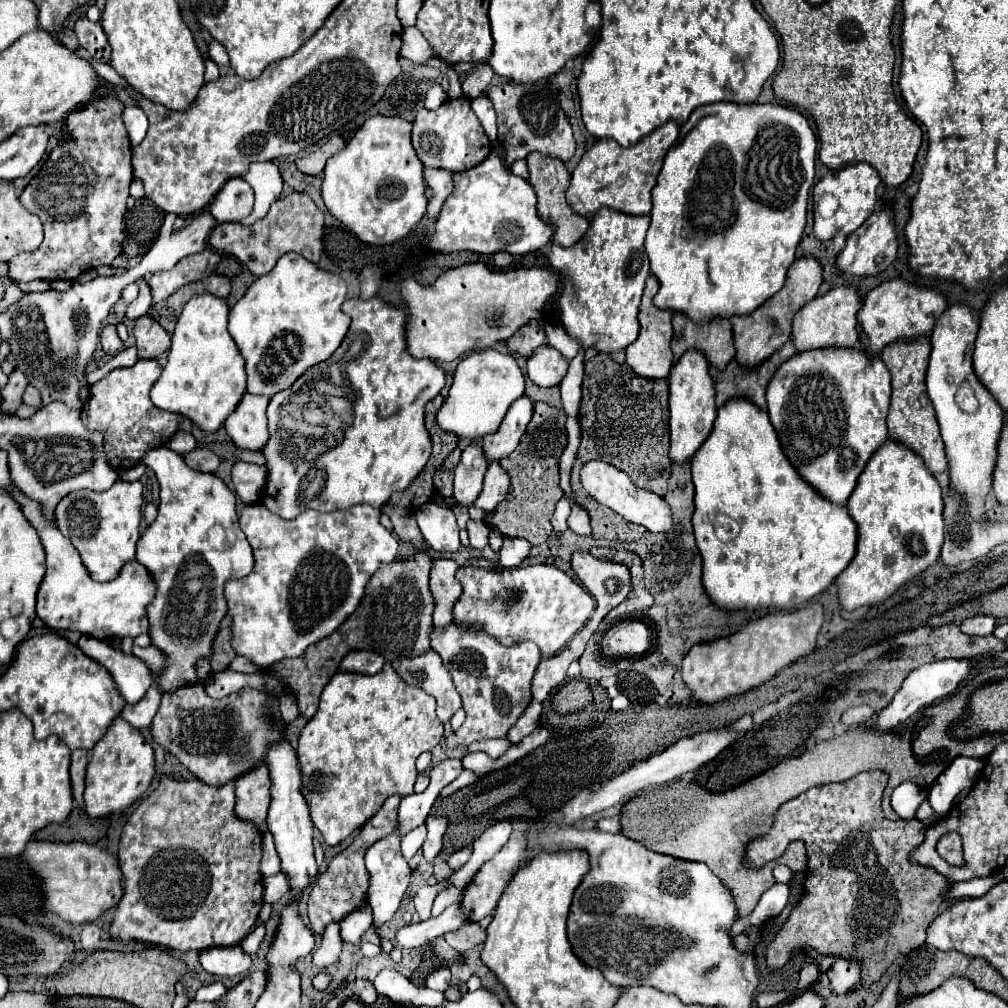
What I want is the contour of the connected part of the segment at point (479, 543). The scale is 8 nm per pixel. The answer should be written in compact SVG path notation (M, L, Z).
M470 519L466 529L473 548L483 549L488 544L489 529L483 522Z

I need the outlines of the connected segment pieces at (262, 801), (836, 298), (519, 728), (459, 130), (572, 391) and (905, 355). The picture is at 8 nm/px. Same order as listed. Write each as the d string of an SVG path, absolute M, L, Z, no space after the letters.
M257 765L253 767L253 771L247 771L245 775L235 779L235 795L237 795L235 813L239 815L239 819L253 821L261 833L267 831L265 819L271 803L269 787L271 787L269 769L265 765Z
M835 287L833 291L825 293L823 297L815 297L803 309L797 311L793 319L791 341L795 351L813 351L813 349L829 349L829 347L843 347L851 349L857 345L857 311L859 311L859 297L853 287Z
M533 701L525 713L521 715L521 719L517 719L517 723L509 729L507 733L507 739L513 741L513 743L519 743L523 737L527 737L533 729L537 729L537 721L539 721L539 715L541 715L541 703Z
M465 97L447 99L435 111L421 109L417 113L417 119L413 121L413 149L427 169L445 169L451 173L459 173L473 169L477 163L481 163L481 159L485 159L485 155L491 153L489 139L471 109L471 101L463 99Z
M583 349L579 355L569 363L567 375L563 377L559 389L561 389L561 401L563 401L563 411L567 417L575 417L579 409L579 399L581 399L581 379L583 379Z
M917 339L917 341L909 341L909 343L897 341L881 351L881 361L885 363L885 367L891 373L891 387L893 387L891 407L889 407L889 417L887 417L889 437L893 441L909 447L911 451L915 451L925 461L925 467L933 475L939 475L939 473L947 471L947 459L945 459L945 451L943 451L939 425L935 419L935 411L933 411L933 405L925 391L925 371L927 371L927 363L929 363L929 351L931 351L929 339Z

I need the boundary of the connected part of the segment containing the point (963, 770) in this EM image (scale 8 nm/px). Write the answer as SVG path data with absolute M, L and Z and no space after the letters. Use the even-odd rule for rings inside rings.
M957 757L949 769L937 777L937 781L931 787L929 803L935 809L935 819L941 819L947 815L953 799L963 791L975 785L975 779L979 777L985 761L983 759L969 759L969 757Z

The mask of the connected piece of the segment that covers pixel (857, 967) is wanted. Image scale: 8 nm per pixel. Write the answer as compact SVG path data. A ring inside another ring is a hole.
M837 959L827 971L831 989L837 993L847 993L861 981L861 963L857 959Z

